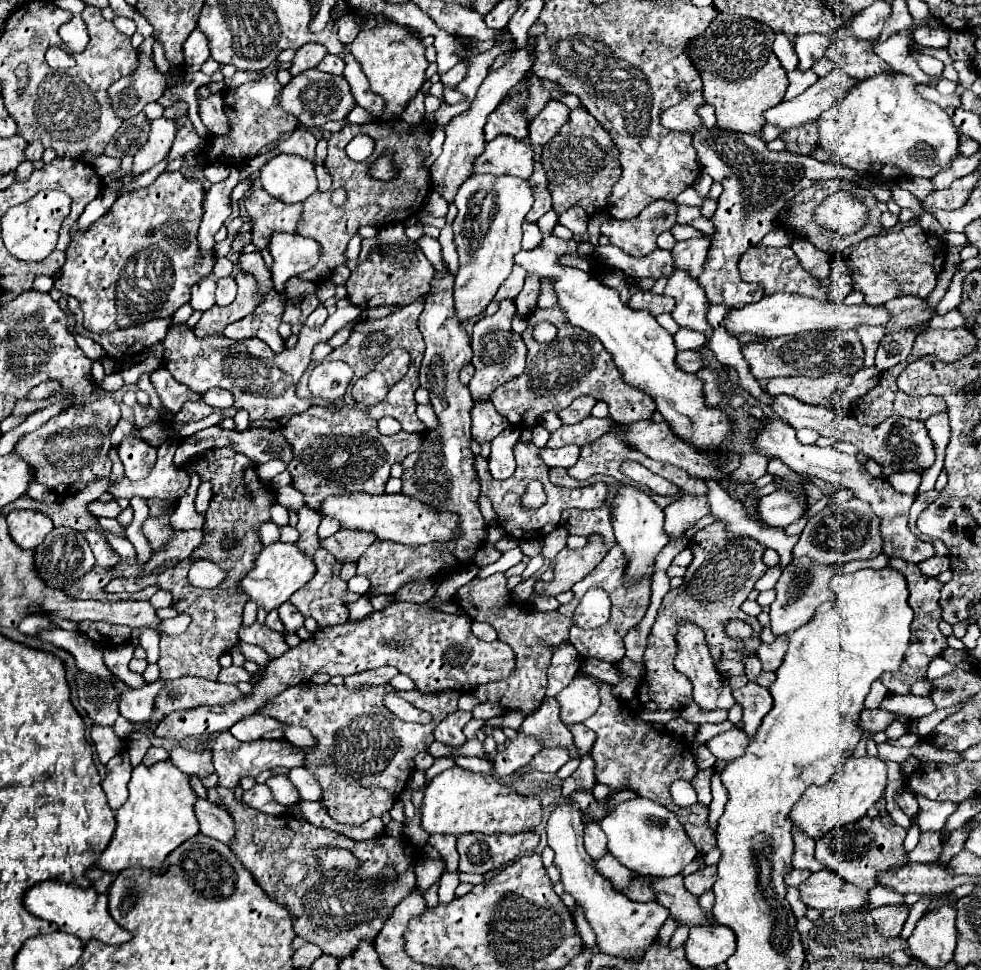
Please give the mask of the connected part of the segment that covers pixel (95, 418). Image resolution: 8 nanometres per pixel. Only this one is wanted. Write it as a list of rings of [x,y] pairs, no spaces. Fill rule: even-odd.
[[[110,396],[74,404],[66,412],[50,418],[38,430],[24,434],[14,452],[22,456],[34,470],[34,476],[40,484],[48,486],[52,492],[64,496],[84,490],[84,486],[96,478],[108,478],[112,470],[110,460],[110,434],[120,420],[120,406]],[[62,488],[80,488],[80,490],[62,490]]]

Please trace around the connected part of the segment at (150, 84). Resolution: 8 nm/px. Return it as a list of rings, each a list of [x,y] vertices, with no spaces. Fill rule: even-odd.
[[[146,38],[138,48],[140,68],[110,86],[112,108],[124,120],[142,112],[146,104],[156,102],[166,90],[166,78],[156,70],[152,62],[152,44],[154,38]]]

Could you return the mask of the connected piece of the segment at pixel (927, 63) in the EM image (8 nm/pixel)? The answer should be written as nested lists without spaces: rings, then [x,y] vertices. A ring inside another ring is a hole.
[[[910,40],[910,44],[908,44],[909,52],[914,56],[914,60],[918,62],[918,66],[924,70],[926,74],[930,74],[930,76],[938,76],[938,78],[942,78],[942,70],[944,70],[944,64],[940,62],[940,60],[936,60],[936,58],[932,58],[932,56],[928,56],[928,54],[922,54],[919,50],[916,50],[914,47],[914,40]]]

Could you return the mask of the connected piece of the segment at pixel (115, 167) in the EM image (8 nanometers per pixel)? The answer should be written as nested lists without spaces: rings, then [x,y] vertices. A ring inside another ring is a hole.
[[[104,154],[98,156],[93,164],[96,174],[103,178],[104,176],[120,170],[120,159],[110,158]]]

